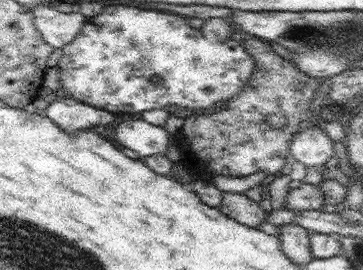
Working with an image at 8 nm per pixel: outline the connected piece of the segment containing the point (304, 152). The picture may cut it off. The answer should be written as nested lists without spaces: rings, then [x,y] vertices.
[[[313,125],[299,129],[291,143],[290,154],[305,167],[320,168],[333,155],[340,152],[322,127]]]

